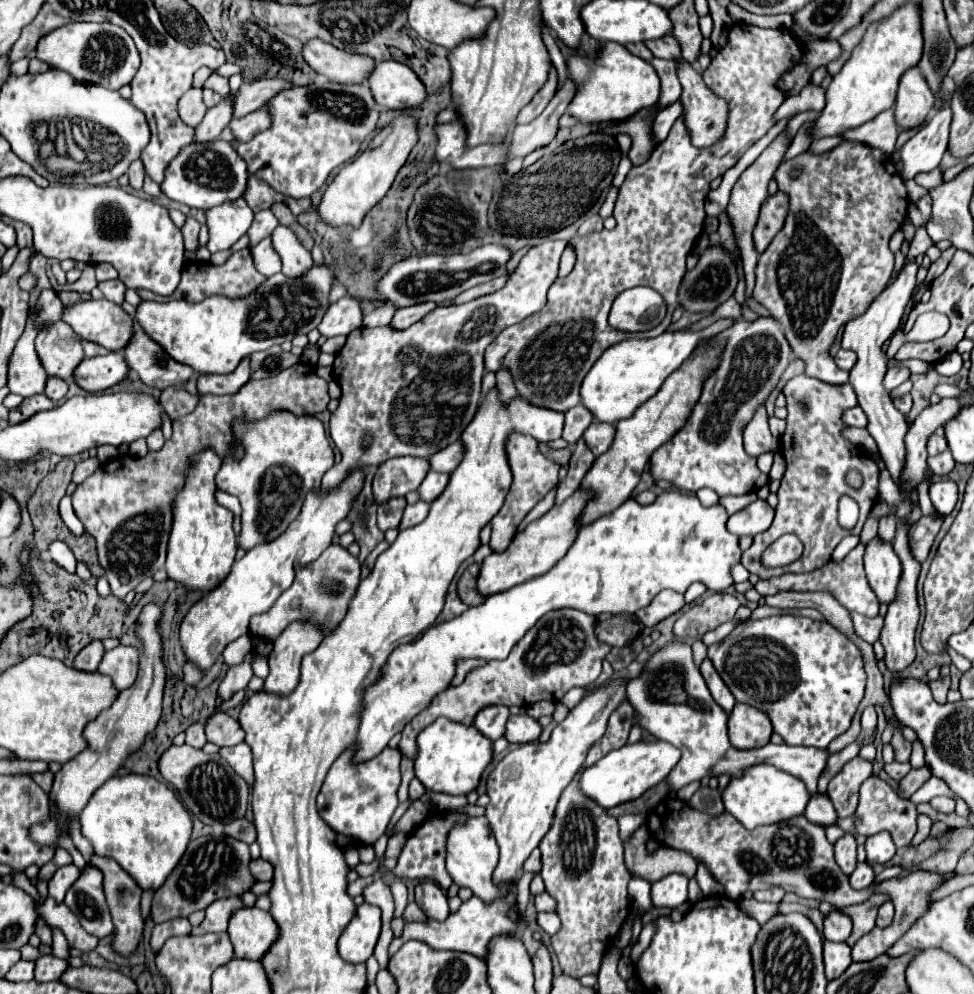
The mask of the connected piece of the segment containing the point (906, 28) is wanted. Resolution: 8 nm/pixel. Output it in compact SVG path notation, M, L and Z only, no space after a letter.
M909 2L895 10L891 16L873 22L861 42L853 48L849 60L833 76L827 88L827 104L813 120L813 126L807 128L811 140L825 136L843 136L847 130L853 130L869 120L873 120L883 110L893 108L897 98L899 78L905 70L919 64L923 48L921 22L917 14L917 2Z

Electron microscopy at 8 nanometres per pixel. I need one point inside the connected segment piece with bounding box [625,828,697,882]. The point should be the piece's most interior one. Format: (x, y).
(651, 866)

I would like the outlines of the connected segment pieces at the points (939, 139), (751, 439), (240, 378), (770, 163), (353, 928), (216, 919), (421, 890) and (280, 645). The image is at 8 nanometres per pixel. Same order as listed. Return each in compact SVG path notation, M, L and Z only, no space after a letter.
M949 108L933 112L931 122L901 146L899 156L905 166L903 168L905 180L913 178L919 172L929 172L939 166L949 142L951 116L953 112Z
M761 406L753 420L747 424L743 440L745 440L745 452L749 456L761 456L765 452L779 452L779 442L769 430L769 416L765 412L765 406Z
M249 356L239 362L239 366L229 374L199 374L197 390L201 394L233 394L249 380Z
M779 134L771 144L769 148L741 174L741 178L737 180L737 184L733 186L733 192L731 192L731 200L729 200L729 206L727 206L727 216L729 216L729 222L733 226L733 232L735 232L735 240L737 240L737 246L741 250L741 257L743 261L743 271L746 281L746 298L752 295L755 286L756 276L755 270L758 263L759 254L755 250L755 242L753 242L753 228L757 224L757 218L759 218L759 208L763 204L763 200L767 198L767 184L771 180L771 176L775 174L777 166L781 164L783 160L783 154L787 150L789 142L783 134Z
M361 904L353 922L339 938L339 954L345 962L363 964L377 944L381 930L381 910L371 904Z
M221 898L209 904L205 910L205 920L199 924L199 930L195 934L209 934L209 932L225 932L229 912L233 908L241 908L243 902L239 898Z
M421 882L415 888L415 900L417 906L427 914L427 918L431 920L447 920L449 916L449 902L447 902L447 894L433 882Z
M293 622L273 642L269 654L269 676L265 678L263 692L269 694L291 694L299 684L301 660L321 644L321 632L315 624Z

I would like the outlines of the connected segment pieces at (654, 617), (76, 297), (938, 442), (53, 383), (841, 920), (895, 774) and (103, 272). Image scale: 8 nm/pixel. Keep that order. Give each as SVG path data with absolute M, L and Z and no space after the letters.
M661 590L653 602L641 610L635 612L635 618L645 624L645 626L655 626L657 622L661 622L663 618L679 612L685 606L683 594L675 592L675 590Z
M59 292L59 298L61 298L61 302L65 304L65 306L73 306L73 304L77 304L77 302L85 302L85 300L89 300L91 298L91 294L81 294L81 292Z
M933 434L933 436L929 438L929 442L927 442L927 452L929 452L929 456L941 454L941 452L945 452L945 450L947 450L947 440L945 440L943 436Z
M51 376L49 380L47 380L47 388L45 388L45 396L47 398L51 398L55 404L67 394L67 382L65 380L57 380L55 376Z
M833 910L825 916L825 938L831 942L847 942L853 932L853 924L849 916Z
M901 762L885 764L885 772L887 772L889 778L893 778L893 780L901 780L909 770L911 770L911 764L909 764L909 762L905 762L905 764L901 764Z
M93 264L97 280L109 280L109 278L117 278L117 270L111 264Z

